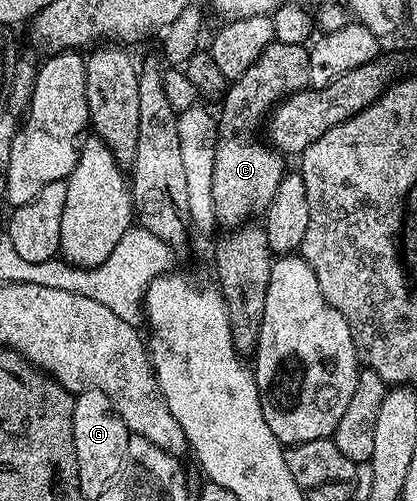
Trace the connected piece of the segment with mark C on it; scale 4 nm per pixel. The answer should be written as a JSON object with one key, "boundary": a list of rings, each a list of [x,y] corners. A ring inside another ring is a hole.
{"boundary":[[[273,40],[263,51],[263,55],[259,55],[259,59],[255,59],[255,64],[261,65],[261,69],[247,67],[247,71],[243,71],[243,75],[239,75],[239,79],[228,82],[223,94],[225,110],[222,111],[221,117],[219,115],[219,136],[216,138],[216,145],[213,149],[214,171],[211,180],[211,196],[214,200],[214,215],[216,224],[221,227],[225,225],[226,230],[244,225],[250,219],[256,218],[253,217],[256,213],[258,216],[264,214],[265,210],[268,209],[277,190],[277,182],[282,181],[286,175],[286,158],[264,140],[261,140],[262,142],[256,141],[252,137],[252,133],[260,125],[262,128],[267,114],[277,102],[309,85],[308,54],[297,51],[297,46],[293,43],[279,43]]]}

